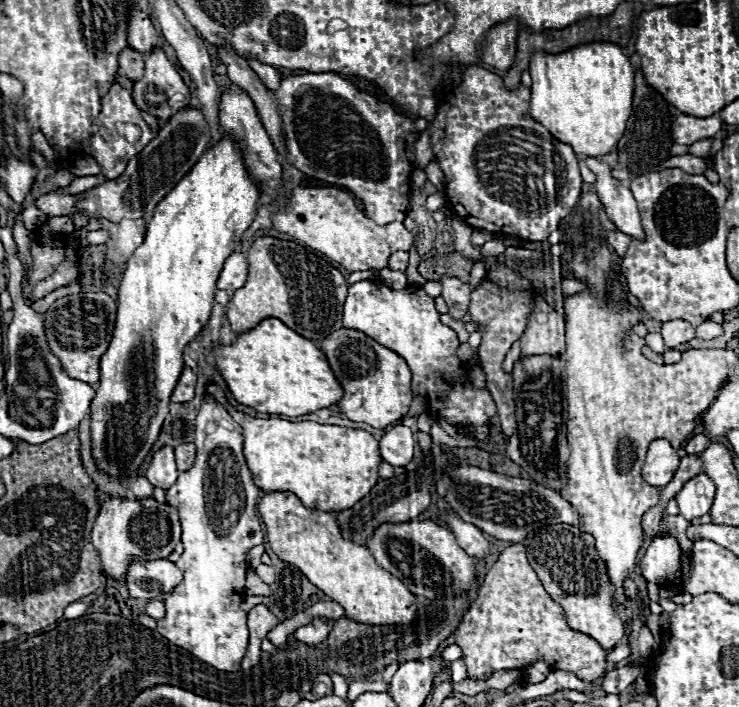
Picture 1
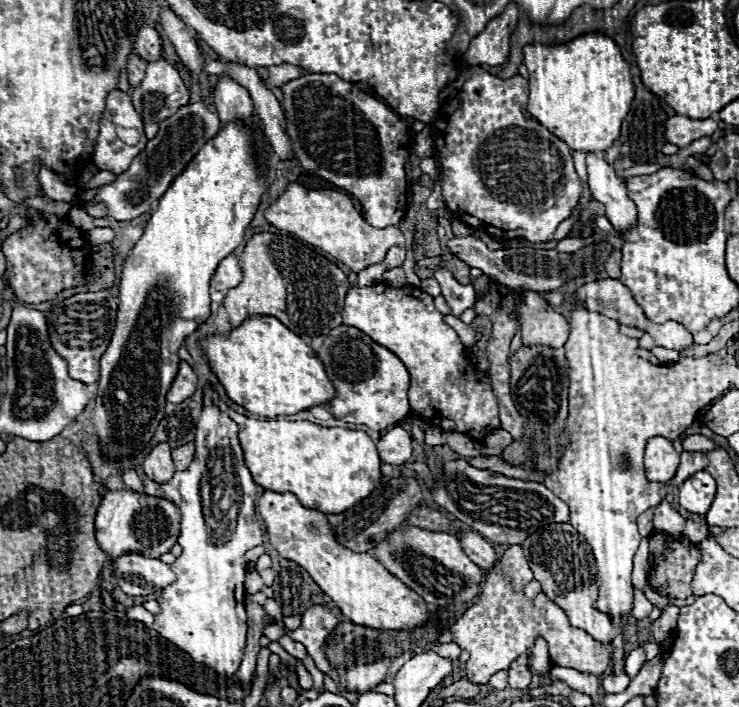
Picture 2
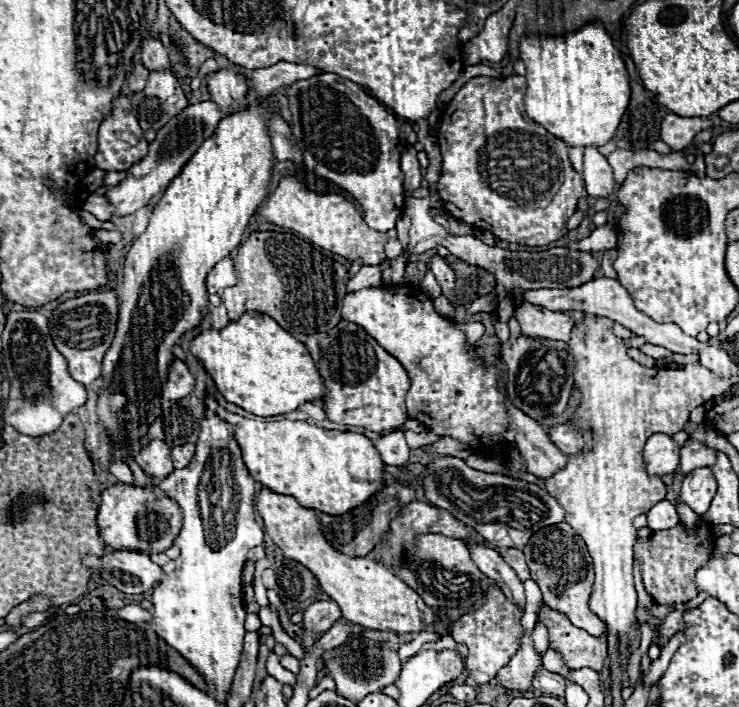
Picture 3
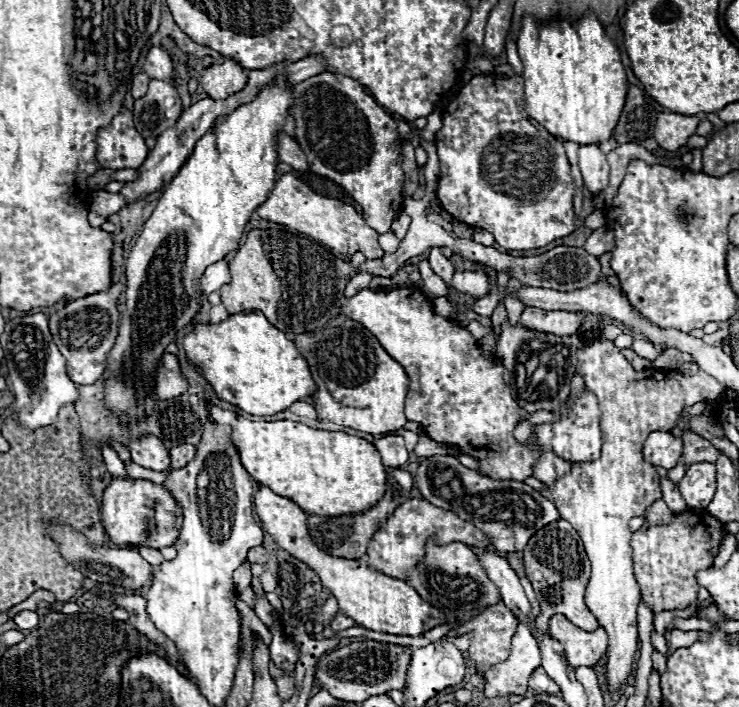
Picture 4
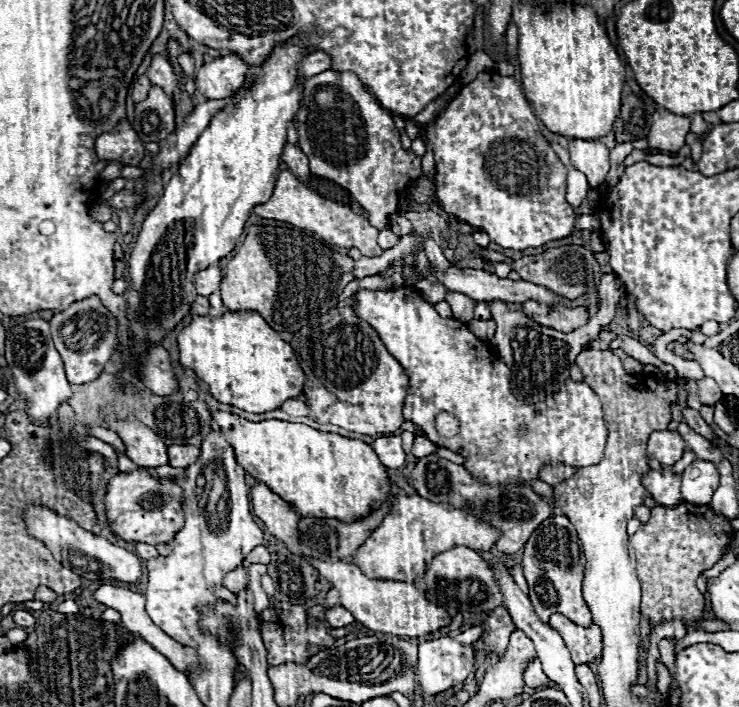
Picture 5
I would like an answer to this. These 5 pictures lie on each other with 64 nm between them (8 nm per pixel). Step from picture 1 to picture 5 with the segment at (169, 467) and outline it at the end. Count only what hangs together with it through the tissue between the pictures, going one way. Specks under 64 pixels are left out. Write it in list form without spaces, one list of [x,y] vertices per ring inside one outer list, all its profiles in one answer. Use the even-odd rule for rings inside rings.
[[[128,418],[128,420],[112,420],[110,428],[118,432],[126,446],[126,454],[132,462],[142,468],[160,468],[168,464],[166,444],[144,424]]]

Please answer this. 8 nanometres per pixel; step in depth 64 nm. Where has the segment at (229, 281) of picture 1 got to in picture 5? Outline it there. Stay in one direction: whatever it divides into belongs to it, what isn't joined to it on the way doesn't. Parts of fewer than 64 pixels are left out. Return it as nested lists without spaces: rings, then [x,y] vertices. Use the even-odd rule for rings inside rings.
[[[212,264],[212,266],[208,266],[206,270],[200,270],[200,272],[194,276],[194,286],[196,286],[198,294],[210,296],[214,290],[220,288],[222,278],[224,278],[222,266],[220,266],[220,264]]]

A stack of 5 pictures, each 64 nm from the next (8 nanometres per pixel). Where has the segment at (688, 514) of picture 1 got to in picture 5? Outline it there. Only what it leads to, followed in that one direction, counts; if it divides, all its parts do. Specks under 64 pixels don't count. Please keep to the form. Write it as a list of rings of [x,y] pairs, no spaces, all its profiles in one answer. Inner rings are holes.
[[[694,460],[682,474],[682,498],[696,506],[706,506],[718,488],[718,468],[714,462]]]

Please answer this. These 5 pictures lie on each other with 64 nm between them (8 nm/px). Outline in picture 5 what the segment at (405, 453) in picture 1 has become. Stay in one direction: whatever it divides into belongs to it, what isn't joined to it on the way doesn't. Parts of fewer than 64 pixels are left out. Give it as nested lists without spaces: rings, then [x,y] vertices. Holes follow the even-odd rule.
[[[380,436],[374,440],[372,448],[376,450],[380,462],[386,468],[402,468],[406,454],[402,450],[402,438],[400,436]]]

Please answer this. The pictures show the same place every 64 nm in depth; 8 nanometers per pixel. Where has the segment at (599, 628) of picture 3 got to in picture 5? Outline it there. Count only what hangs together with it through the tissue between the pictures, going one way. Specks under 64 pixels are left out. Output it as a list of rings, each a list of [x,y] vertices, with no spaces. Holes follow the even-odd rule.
[[[554,516],[536,528],[524,546],[524,576],[530,586],[530,600],[542,622],[548,622],[552,614],[564,614],[578,626],[588,628],[592,624],[592,614],[582,600],[582,580],[584,580],[584,552],[580,538],[566,516]]]

